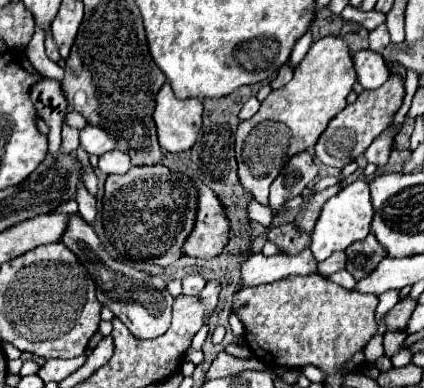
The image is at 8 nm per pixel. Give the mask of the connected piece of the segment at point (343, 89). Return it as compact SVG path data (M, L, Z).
M322 37L312 43L306 57L294 69L294 77L280 89L274 89L254 117L240 121L236 129L236 161L238 177L254 199L268 205L268 189L282 171L286 157L312 151L316 139L328 127L330 119L346 107L346 97L356 81L352 53L340 37Z

